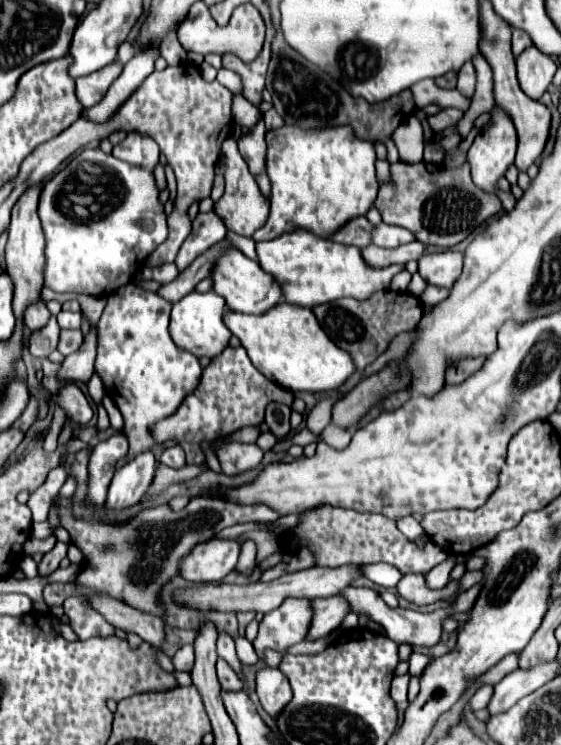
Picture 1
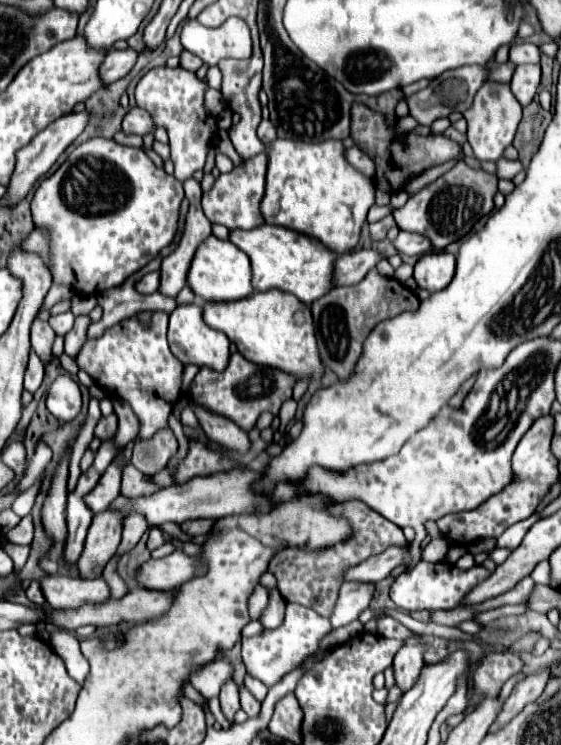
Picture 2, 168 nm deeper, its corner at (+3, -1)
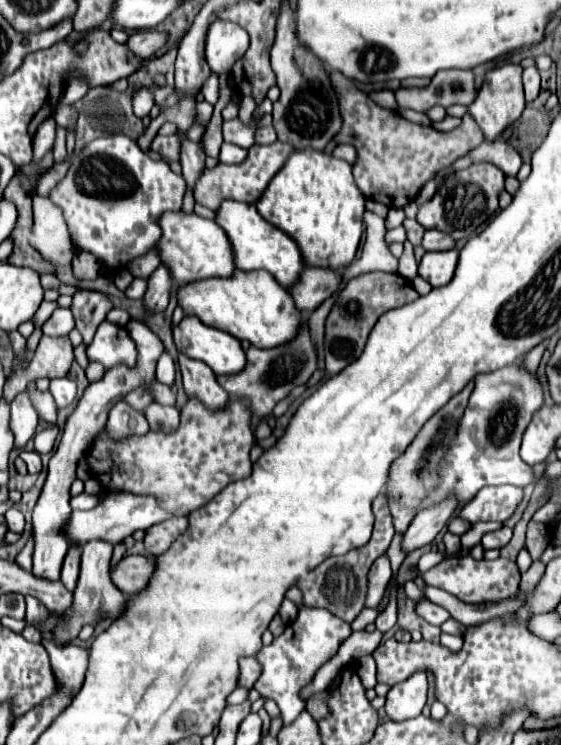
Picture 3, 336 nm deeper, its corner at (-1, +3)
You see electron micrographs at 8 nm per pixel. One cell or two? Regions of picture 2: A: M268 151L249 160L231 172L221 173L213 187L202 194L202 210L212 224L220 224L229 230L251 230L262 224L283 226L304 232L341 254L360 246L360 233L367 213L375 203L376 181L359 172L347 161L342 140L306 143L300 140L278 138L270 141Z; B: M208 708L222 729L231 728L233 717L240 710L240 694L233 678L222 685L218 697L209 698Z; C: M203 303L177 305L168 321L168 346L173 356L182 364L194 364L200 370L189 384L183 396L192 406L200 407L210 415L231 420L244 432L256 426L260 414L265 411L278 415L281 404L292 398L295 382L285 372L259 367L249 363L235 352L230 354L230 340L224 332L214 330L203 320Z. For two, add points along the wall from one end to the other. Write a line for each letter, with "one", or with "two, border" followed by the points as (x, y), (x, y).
A: two, border (267, 152), (265, 186), (260, 201), (260, 212), (265, 223)
B: two, border (218, 697), (219, 710), (231, 723)
C: two, border (230, 354), (225, 367), (220, 370), (213, 369), (207, 365), (200, 367)

